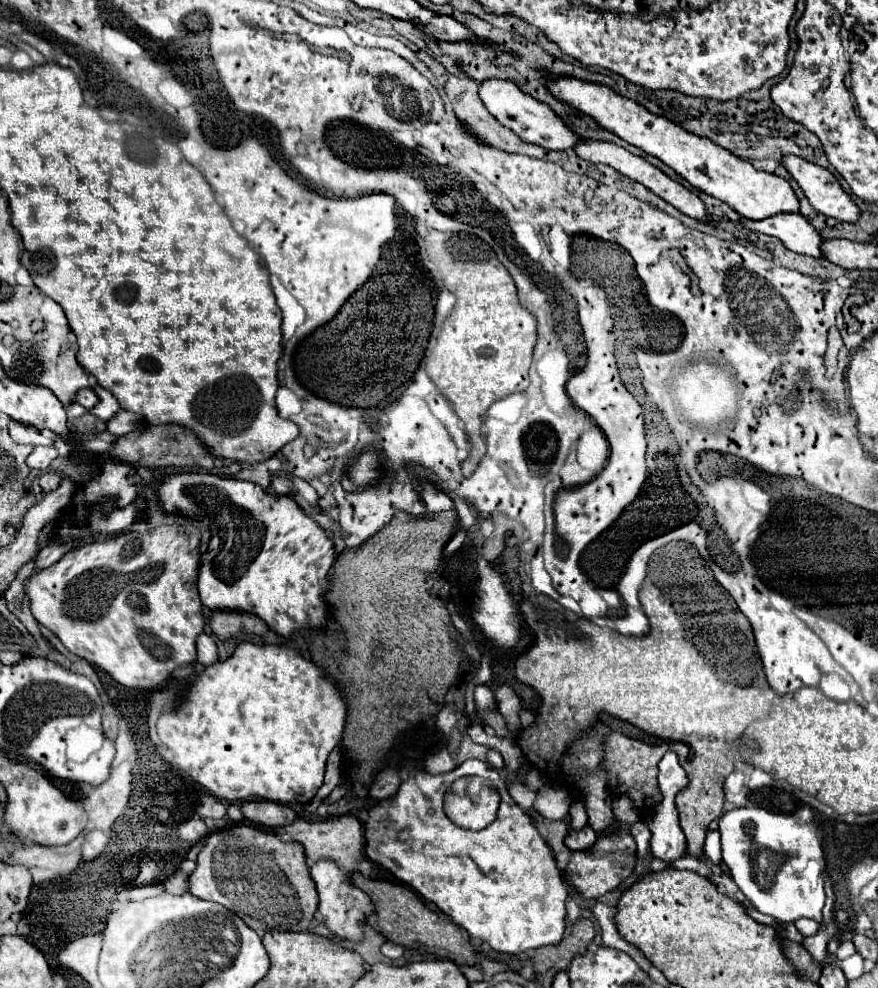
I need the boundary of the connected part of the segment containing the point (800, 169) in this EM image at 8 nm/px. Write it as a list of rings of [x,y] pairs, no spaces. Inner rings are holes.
[[[786,155],[784,165],[790,171],[790,175],[798,181],[798,185],[802,187],[804,195],[816,211],[838,221],[854,223],[858,219],[858,205],[844,193],[844,189],[828,169],[808,163],[794,155]]]

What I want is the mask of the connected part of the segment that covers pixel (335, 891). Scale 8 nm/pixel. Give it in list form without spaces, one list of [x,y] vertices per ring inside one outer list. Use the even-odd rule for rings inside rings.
[[[320,859],[316,861],[312,867],[310,867],[310,875],[316,883],[316,889],[318,889],[318,897],[320,897],[320,903],[318,903],[318,911],[326,917],[326,925],[332,933],[336,933],[338,937],[342,939],[350,939],[350,941],[360,941],[362,939],[362,929],[360,929],[360,923],[364,921],[366,915],[372,913],[374,905],[370,903],[370,897],[356,889],[348,875],[334,863],[334,861],[326,861],[326,859]]]

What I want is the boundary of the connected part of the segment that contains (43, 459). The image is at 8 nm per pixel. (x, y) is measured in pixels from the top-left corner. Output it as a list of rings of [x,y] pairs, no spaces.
[[[34,447],[34,451],[26,457],[26,465],[30,469],[50,469],[50,463],[58,457],[58,451],[54,447]]]

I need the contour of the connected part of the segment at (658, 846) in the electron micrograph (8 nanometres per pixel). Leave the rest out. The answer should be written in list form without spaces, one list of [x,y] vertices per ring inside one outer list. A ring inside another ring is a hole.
[[[664,797],[662,803],[654,807],[646,823],[652,831],[652,837],[650,837],[652,857],[672,863],[686,855],[686,837],[678,823],[678,811],[674,807],[674,797]]]

